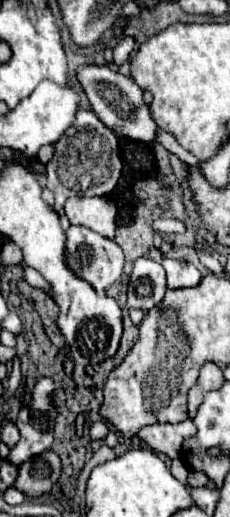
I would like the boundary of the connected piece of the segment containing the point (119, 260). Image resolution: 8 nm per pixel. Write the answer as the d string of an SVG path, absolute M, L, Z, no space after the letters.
M71 225L67 229L67 263L71 265L71 269L75 269L75 273L79 273L79 277L89 281L97 291L105 291L121 277L125 257L115 241L97 235L89 227Z

